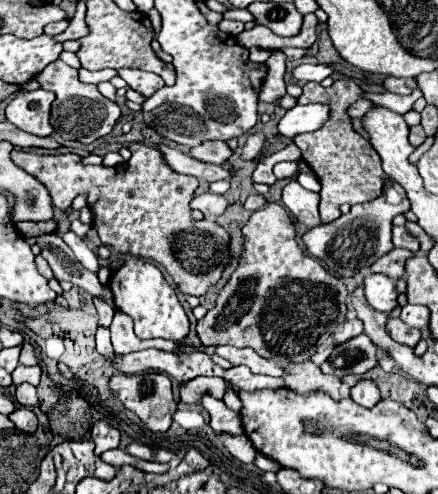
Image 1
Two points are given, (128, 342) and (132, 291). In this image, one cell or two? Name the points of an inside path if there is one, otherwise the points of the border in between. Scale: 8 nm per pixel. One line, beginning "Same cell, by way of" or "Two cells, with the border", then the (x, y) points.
Two cells, with the border (115, 307), (118, 307), (119, 311), (127, 314), (134, 321), (134, 332), (139, 339), (168, 339), (182, 344)

